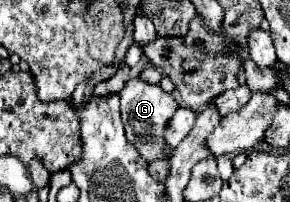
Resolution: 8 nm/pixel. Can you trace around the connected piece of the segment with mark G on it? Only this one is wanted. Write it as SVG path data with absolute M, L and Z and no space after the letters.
M129 79L121 91L121 117L129 143L133 143L145 161L169 161L173 149L165 143L165 131L175 111L179 109L175 97L165 93L159 85L149 85L141 79Z

